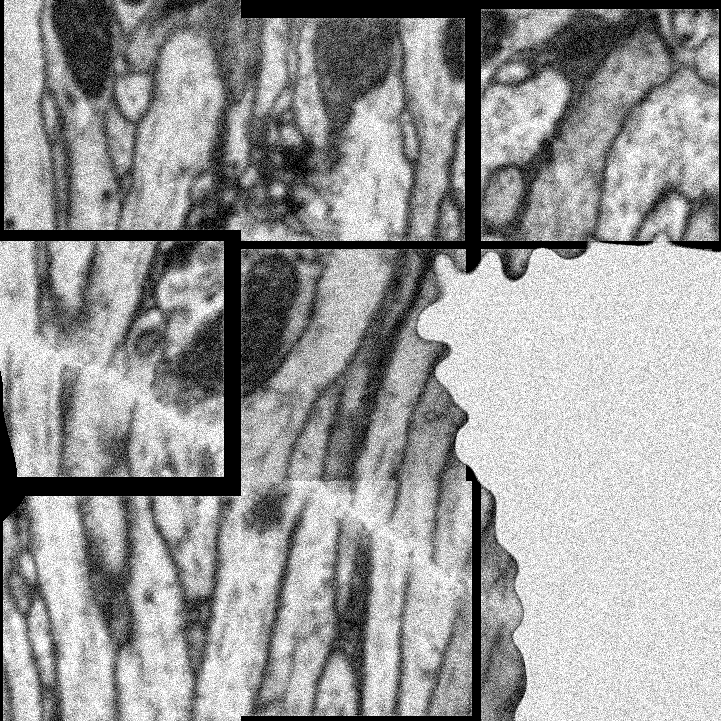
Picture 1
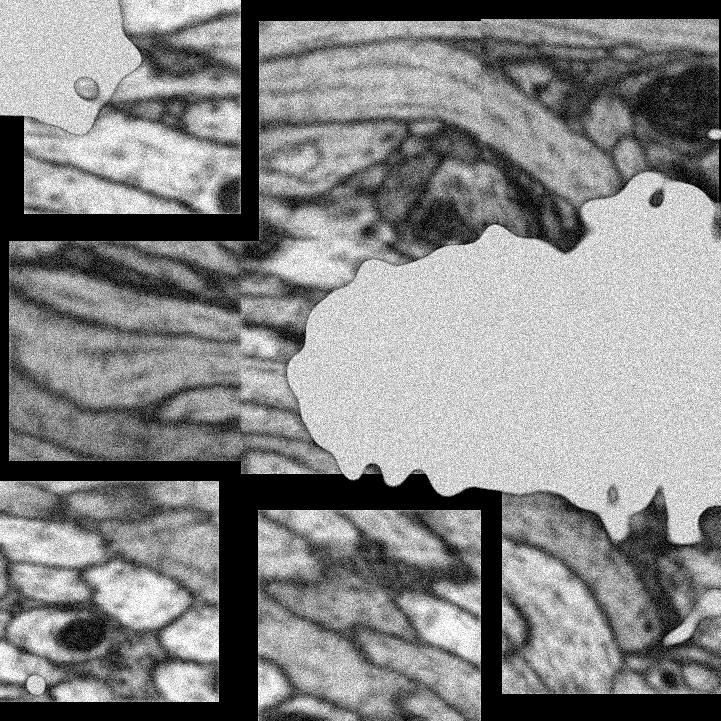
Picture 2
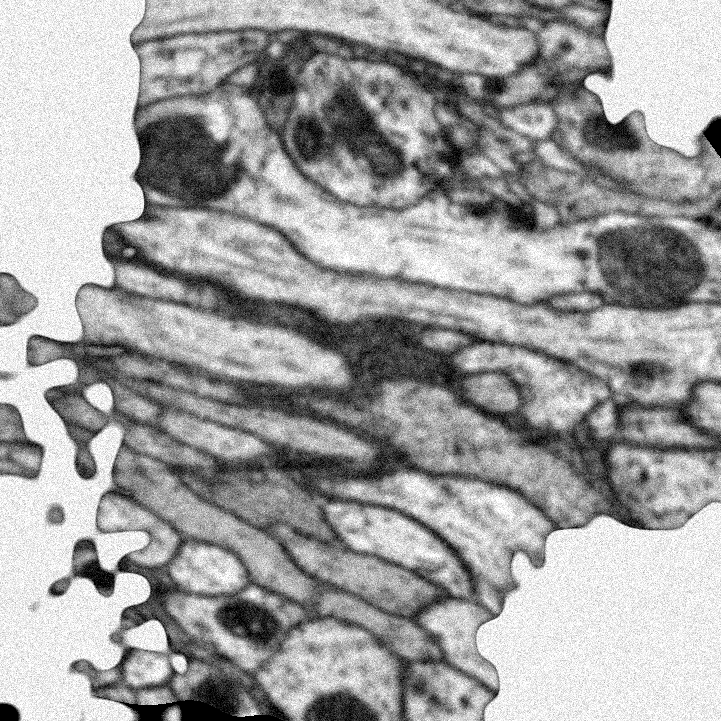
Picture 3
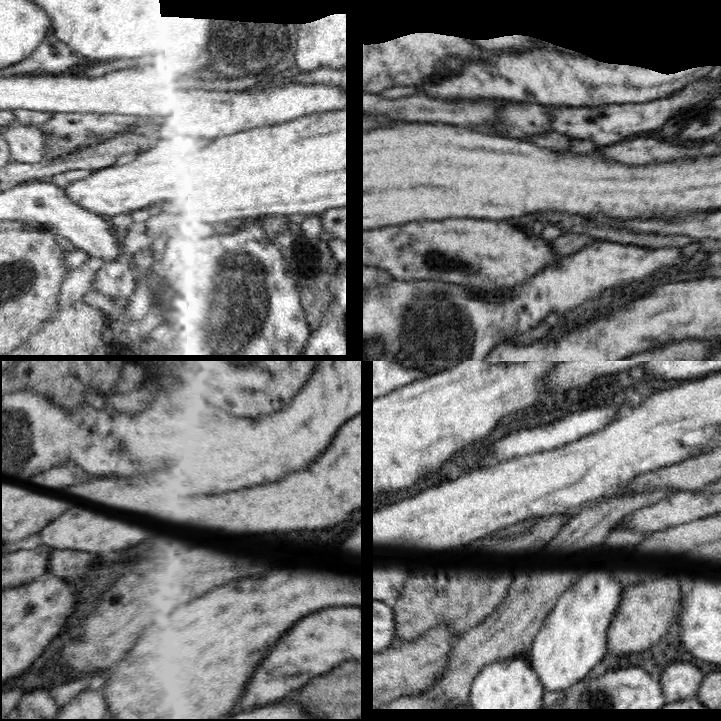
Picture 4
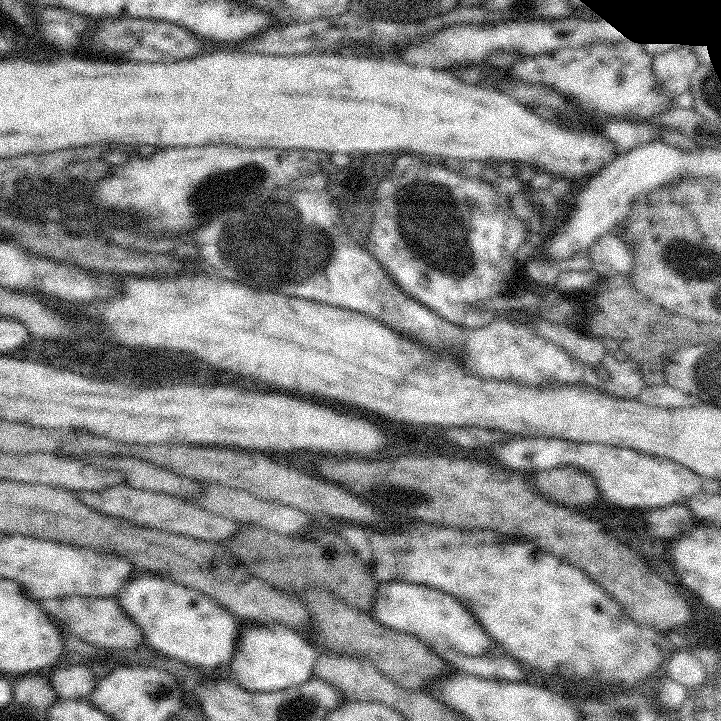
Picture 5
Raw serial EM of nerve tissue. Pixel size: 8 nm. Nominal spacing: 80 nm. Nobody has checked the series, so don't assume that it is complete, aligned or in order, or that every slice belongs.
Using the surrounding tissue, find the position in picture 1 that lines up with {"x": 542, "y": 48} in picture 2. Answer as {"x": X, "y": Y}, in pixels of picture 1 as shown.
{"x": 65, "y": 225}

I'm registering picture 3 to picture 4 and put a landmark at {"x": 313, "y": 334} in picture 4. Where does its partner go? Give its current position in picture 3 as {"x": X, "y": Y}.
{"x": 284, "y": 147}

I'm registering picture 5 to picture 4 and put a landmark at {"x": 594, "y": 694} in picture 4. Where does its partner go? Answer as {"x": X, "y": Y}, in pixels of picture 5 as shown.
{"x": 174, "y": 681}

